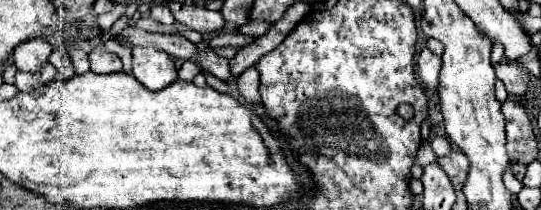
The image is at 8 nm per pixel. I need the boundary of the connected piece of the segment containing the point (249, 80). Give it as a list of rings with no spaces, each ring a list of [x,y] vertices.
[[[254,66],[246,68],[240,76],[238,76],[238,90],[244,94],[244,98],[248,102],[260,102],[260,94],[258,94],[258,86],[260,86],[260,74]]]

